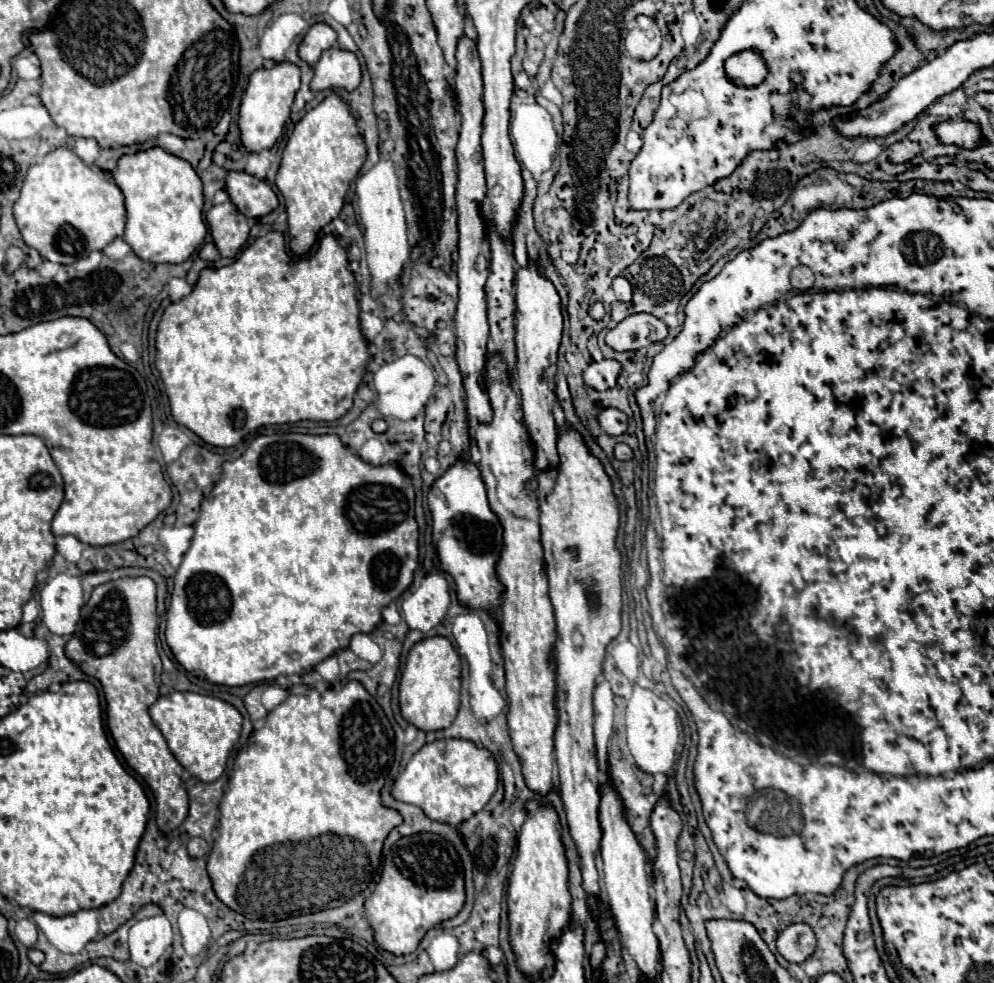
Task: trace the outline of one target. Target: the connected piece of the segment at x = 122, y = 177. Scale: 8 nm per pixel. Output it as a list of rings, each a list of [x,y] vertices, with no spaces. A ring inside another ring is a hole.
[[[155,146],[131,156],[121,156],[117,162],[117,170],[113,172],[113,180],[125,196],[127,224],[123,240],[141,260],[147,260],[151,264],[179,264],[185,262],[203,244],[207,234],[207,226],[203,222],[203,184],[189,162]]]

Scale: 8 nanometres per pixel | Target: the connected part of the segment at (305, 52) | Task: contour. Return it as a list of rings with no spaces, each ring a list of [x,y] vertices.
[[[317,22],[309,28],[303,42],[299,44],[299,58],[305,60],[307,64],[315,64],[319,60],[321,52],[335,44],[337,44],[337,32],[331,26]]]

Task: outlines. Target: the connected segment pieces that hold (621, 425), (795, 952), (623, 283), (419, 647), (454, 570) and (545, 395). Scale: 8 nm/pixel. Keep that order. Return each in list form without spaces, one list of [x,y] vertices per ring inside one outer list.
[[[605,408],[599,416],[599,424],[601,428],[611,434],[611,436],[617,436],[617,434],[623,434],[629,426],[629,420],[627,420],[627,414],[617,410],[617,408]]]
[[[791,924],[777,938],[777,950],[787,962],[803,962],[817,948],[815,932],[807,924]]]
[[[619,276],[619,278],[613,280],[613,292],[615,292],[617,300],[621,300],[621,302],[629,302],[629,300],[631,300],[631,294],[633,294],[633,288],[631,288],[631,284],[629,284],[627,278]]]
[[[431,636],[417,642],[409,656],[399,684],[399,704],[403,718],[419,730],[449,728],[457,716],[461,696],[461,658],[445,636]]]
[[[457,460],[441,478],[435,480],[427,500],[433,516],[433,540],[439,554],[439,566],[453,576],[459,602],[469,608],[499,606],[503,588],[495,578],[495,562],[499,560],[503,546],[503,528],[487,504],[485,484],[477,466],[471,460]]]
[[[529,260],[517,268],[515,274],[515,342],[517,342],[517,386],[521,392],[523,420],[529,428],[535,444],[535,468],[547,470],[559,464],[557,456],[557,430],[553,420],[555,402],[555,372],[557,372],[557,348],[561,342],[563,318],[561,300],[555,286],[541,274],[537,260]]]

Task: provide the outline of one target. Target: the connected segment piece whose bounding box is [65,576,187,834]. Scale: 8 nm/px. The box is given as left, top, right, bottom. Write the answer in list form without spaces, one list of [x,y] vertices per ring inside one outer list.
[[[125,576],[119,580],[111,580],[93,588],[89,602],[83,606],[83,616],[79,620],[77,632],[65,646],[65,656],[71,662],[77,662],[79,668],[97,678],[103,684],[103,692],[107,698],[107,726],[113,734],[113,740],[123,754],[125,762],[141,774],[141,778],[151,786],[157,800],[157,824],[163,834],[175,830],[187,816],[187,792],[181,782],[183,766],[177,762],[173,752],[169,750],[161,730],[153,724],[149,716],[149,706],[159,698],[155,662],[159,660],[157,652],[157,604],[155,604],[155,582],[147,576]]]

